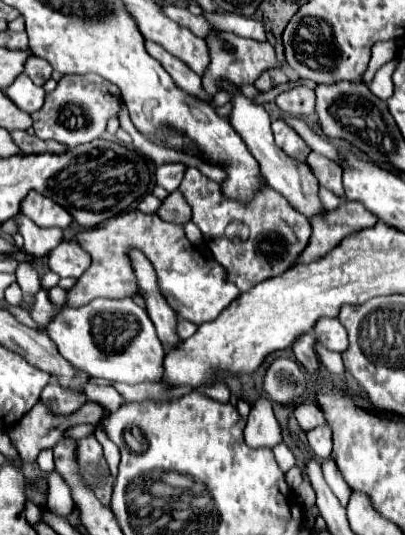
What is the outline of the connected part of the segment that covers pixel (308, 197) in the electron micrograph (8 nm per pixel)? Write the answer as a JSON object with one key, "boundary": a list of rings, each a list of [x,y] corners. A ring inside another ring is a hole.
{"boundary":[[[227,79],[219,81],[219,89],[227,91],[231,95],[229,103],[231,103],[233,109],[227,115],[227,121],[241,135],[241,139],[245,141],[245,145],[249,147],[249,151],[253,153],[253,157],[259,161],[261,173],[267,179],[267,185],[271,189],[279,191],[283,197],[287,197],[287,201],[291,201],[291,205],[295,205],[295,209],[299,209],[305,217],[313,217],[315,213],[323,213],[323,205],[321,205],[321,201],[317,197],[317,179],[315,179],[315,175],[311,173],[311,169],[309,169],[307,163],[301,163],[301,161],[295,161],[295,159],[287,157],[283,153],[283,149],[279,149],[273,143],[271,119],[269,119],[265,107],[259,105],[259,103],[255,103],[253,97],[245,97],[241,93],[241,89],[235,83],[227,81]]]}

